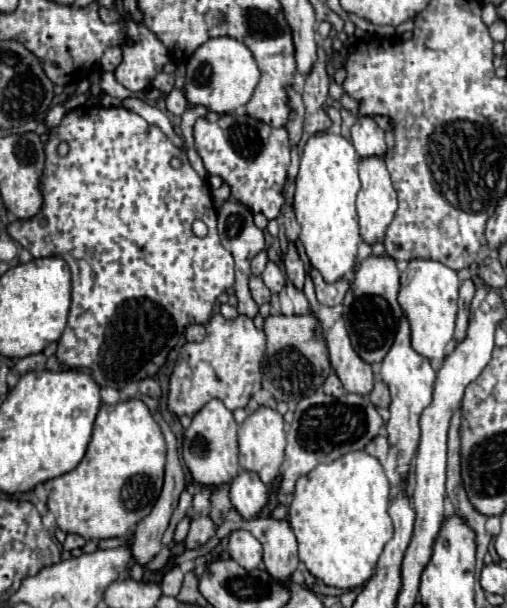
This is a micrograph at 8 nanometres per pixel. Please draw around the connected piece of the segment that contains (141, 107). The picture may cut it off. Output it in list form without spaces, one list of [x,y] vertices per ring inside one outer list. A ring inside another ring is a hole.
[[[138,97],[124,99],[124,101],[122,101],[122,105],[124,105],[126,109],[130,109],[130,111],[138,113],[140,117],[144,117],[148,123],[152,123],[152,125],[156,125],[156,127],[160,127],[168,137],[172,137],[172,141],[174,141],[174,143],[182,145],[180,137],[176,137],[176,133],[174,133],[174,129],[172,129],[172,125],[170,125],[168,117],[166,117],[160,109],[156,109],[156,107],[148,105],[146,101],[142,101],[142,99],[138,99]]]

